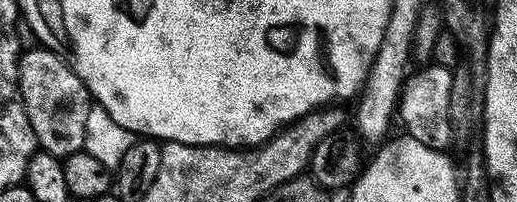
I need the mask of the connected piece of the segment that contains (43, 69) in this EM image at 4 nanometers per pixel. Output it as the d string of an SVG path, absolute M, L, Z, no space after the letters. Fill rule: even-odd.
M47 48L35 49L25 49L20 56L20 98L39 149L63 160L84 148L90 95L60 55Z

